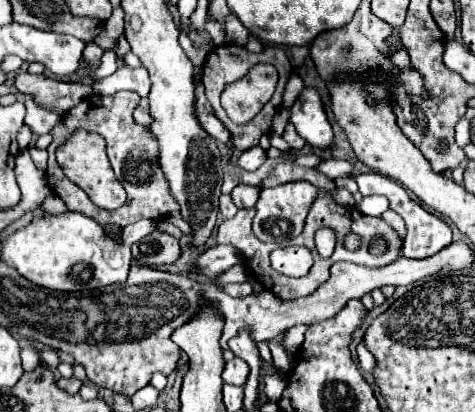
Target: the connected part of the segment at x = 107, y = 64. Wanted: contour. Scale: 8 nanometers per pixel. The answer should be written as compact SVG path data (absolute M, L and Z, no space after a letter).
M116 46L112 48L112 50L106 50L104 52L104 56L102 56L102 66L100 68L96 68L96 72L94 72L94 82L98 82L98 80L102 80L102 78L106 78L106 76L110 76L114 70L118 68L118 64L116 64Z

